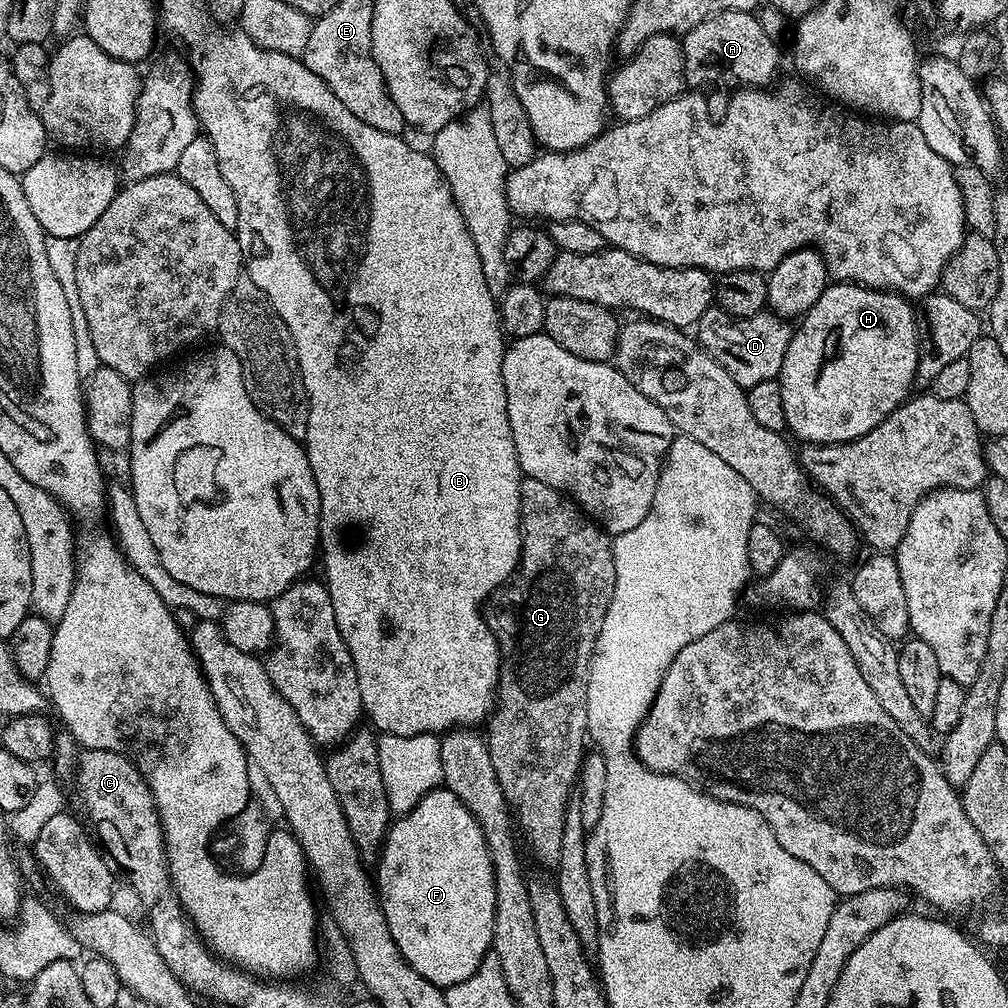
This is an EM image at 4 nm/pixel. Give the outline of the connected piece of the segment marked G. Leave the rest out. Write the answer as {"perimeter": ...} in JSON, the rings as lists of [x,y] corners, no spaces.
{"perimeter":[[[524,476],[520,482],[520,566],[516,569],[510,583],[503,589],[503,591],[497,590],[488,597],[486,603],[482,608],[482,615],[486,623],[488,623],[488,628],[494,634],[494,638],[498,642],[500,647],[500,687],[496,690],[496,703],[494,705],[494,711],[491,716],[488,717],[486,721],[486,739],[488,741],[488,749],[490,750],[490,762],[494,762],[494,774],[498,774],[498,782],[502,786],[502,794],[508,799],[508,807],[514,813],[515,823],[524,831],[524,836],[528,839],[528,844],[530,847],[536,851],[536,856],[541,860],[542,863],[548,864],[548,866],[554,866],[558,862],[558,854],[562,854],[562,826],[566,822],[566,810],[568,805],[574,796],[574,789],[578,784],[578,777],[580,774],[580,766],[584,763],[584,758],[586,755],[586,747],[584,748],[584,740],[589,739],[588,734],[588,719],[586,718],[586,686],[588,685],[588,667],[592,661],[592,651],[596,645],[596,639],[598,634],[602,630],[602,622],[606,618],[606,610],[608,609],[608,603],[610,598],[614,594],[614,582],[616,581],[616,575],[614,574],[614,554],[612,553],[612,541],[613,537],[609,533],[605,532],[591,516],[587,515],[583,508],[574,500],[568,499],[564,493],[554,490],[550,486],[546,486],[546,482],[538,482],[538,478],[530,478],[529,476]]]}

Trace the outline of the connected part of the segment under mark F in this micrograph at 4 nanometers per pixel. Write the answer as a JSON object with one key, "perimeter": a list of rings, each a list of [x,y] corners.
{"perimeter":[[[443,786],[436,788],[421,798],[416,808],[410,809],[391,821],[388,834],[384,837],[383,845],[379,849],[379,856],[380,865],[377,866],[376,872],[374,868],[374,883],[380,901],[380,909],[383,910],[386,918],[386,926],[390,926],[390,936],[394,938],[394,946],[398,946],[402,958],[406,958],[406,962],[410,962],[410,966],[414,966],[414,970],[418,970],[418,974],[422,974],[422,978],[426,978],[426,982],[430,982],[441,990],[450,988],[455,983],[463,982],[466,978],[474,975],[479,970],[484,956],[492,947],[494,914],[496,913],[496,875],[484,831],[474,818],[474,814],[470,814],[470,810],[466,810],[466,806],[449,788]]]}

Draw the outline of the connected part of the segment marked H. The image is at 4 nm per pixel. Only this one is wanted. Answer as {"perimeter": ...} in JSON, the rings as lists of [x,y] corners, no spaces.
{"perimeter":[[[832,282],[822,294],[822,298],[818,298],[818,302],[814,302],[812,309],[804,313],[799,324],[793,331],[792,341],[786,350],[786,358],[782,362],[782,370],[778,379],[782,390],[782,410],[786,410],[787,431],[793,432],[798,439],[804,440],[800,442],[805,445],[844,444],[847,440],[856,440],[862,434],[874,430],[874,426],[878,426],[878,422],[885,420],[899,404],[903,404],[905,400],[909,399],[910,393],[913,391],[911,388],[914,388],[916,384],[918,350],[920,349],[918,312],[909,297],[902,296],[898,292],[889,292],[883,288],[866,288],[862,284],[851,282]]]}

